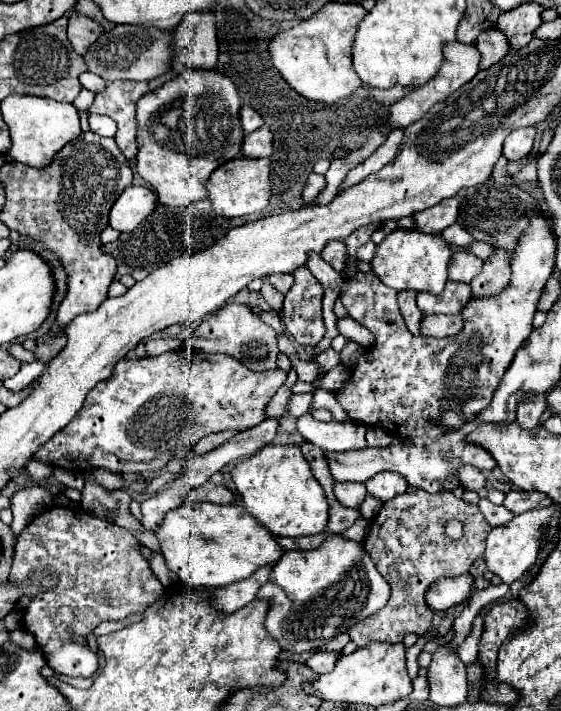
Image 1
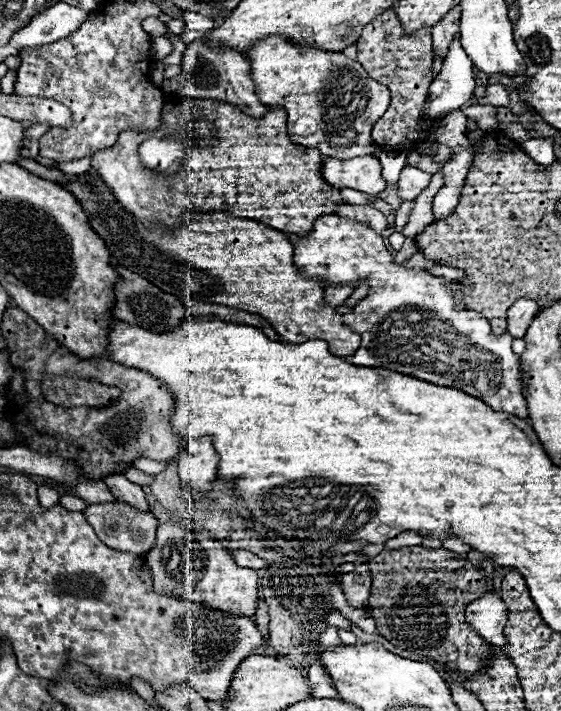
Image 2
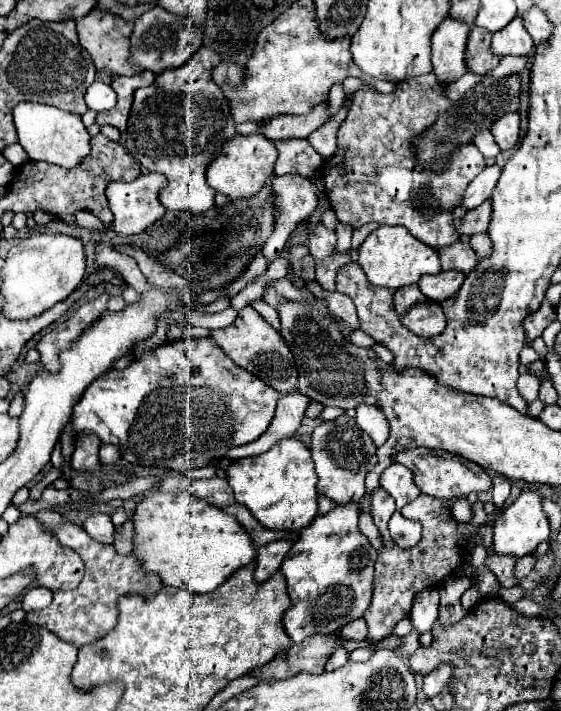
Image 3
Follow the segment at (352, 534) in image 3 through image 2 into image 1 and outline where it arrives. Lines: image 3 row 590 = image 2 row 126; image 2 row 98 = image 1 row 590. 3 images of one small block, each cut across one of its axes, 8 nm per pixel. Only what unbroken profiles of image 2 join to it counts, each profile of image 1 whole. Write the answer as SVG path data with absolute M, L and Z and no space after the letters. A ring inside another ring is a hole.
M328 534L330 540L316 550L300 550L282 554L280 562L272 568L268 582L260 588L258 598L270 600L270 610L266 616L266 630L274 636L274 640L290 652L308 652L324 646L334 636L348 632L356 622L372 616L380 608L386 606L390 598L390 586L374 568L364 544L344 538L342 534Z

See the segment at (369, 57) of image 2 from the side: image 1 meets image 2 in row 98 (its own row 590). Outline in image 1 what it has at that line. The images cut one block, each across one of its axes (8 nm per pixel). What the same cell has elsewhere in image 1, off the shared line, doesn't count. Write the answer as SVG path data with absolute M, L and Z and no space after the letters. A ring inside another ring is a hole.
M410 486L406 494L396 496L394 500L386 500L382 510L370 522L364 548L378 572L390 584L392 594L386 608L350 628L350 640L356 646L366 646L368 642L400 644L408 632L416 636L426 634L432 626L434 614L424 602L424 592L440 578L466 574L474 560L482 556L490 530L492 528L478 506L470 506L450 492L428 494ZM450 520L458 520L464 524L462 538L452 540L444 534L444 526Z

